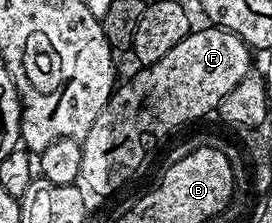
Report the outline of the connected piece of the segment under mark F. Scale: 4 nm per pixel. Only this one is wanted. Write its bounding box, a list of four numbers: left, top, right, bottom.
[80,25,254,195]

